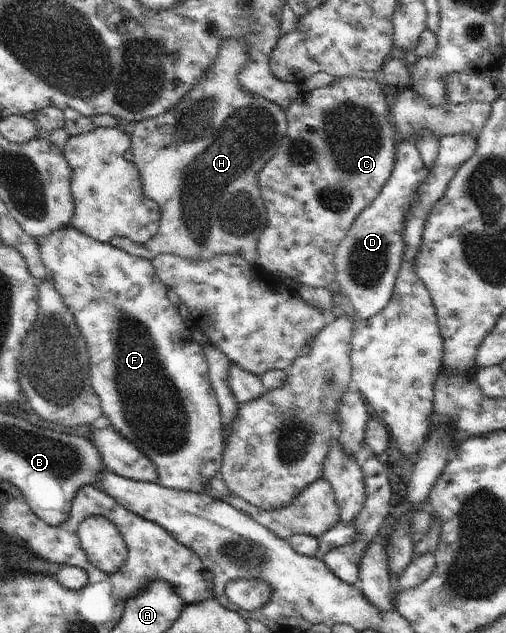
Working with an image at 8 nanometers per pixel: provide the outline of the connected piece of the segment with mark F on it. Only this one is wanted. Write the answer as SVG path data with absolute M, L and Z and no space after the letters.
M71 226L62 227L62 229L54 231L52 235L40 237L35 241L39 248L41 263L54 279L54 288L60 293L60 297L62 297L64 305L68 307L68 311L74 315L74 319L80 327L80 333L86 339L86 347L88 347L88 355L90 355L90 384L99 398L101 409L107 415L110 425L116 431L120 431L126 439L130 439L138 449L142 449L142 453L156 465L158 473L156 483L161 487L178 491L204 493L204 487L210 486L210 481L219 474L222 466L226 440L224 438L220 405L214 387L210 382L208 363L203 347L193 339L187 321L180 316L179 309L172 305L168 299L166 295L167 288L162 284L150 260L129 255L109 243L96 241Z

